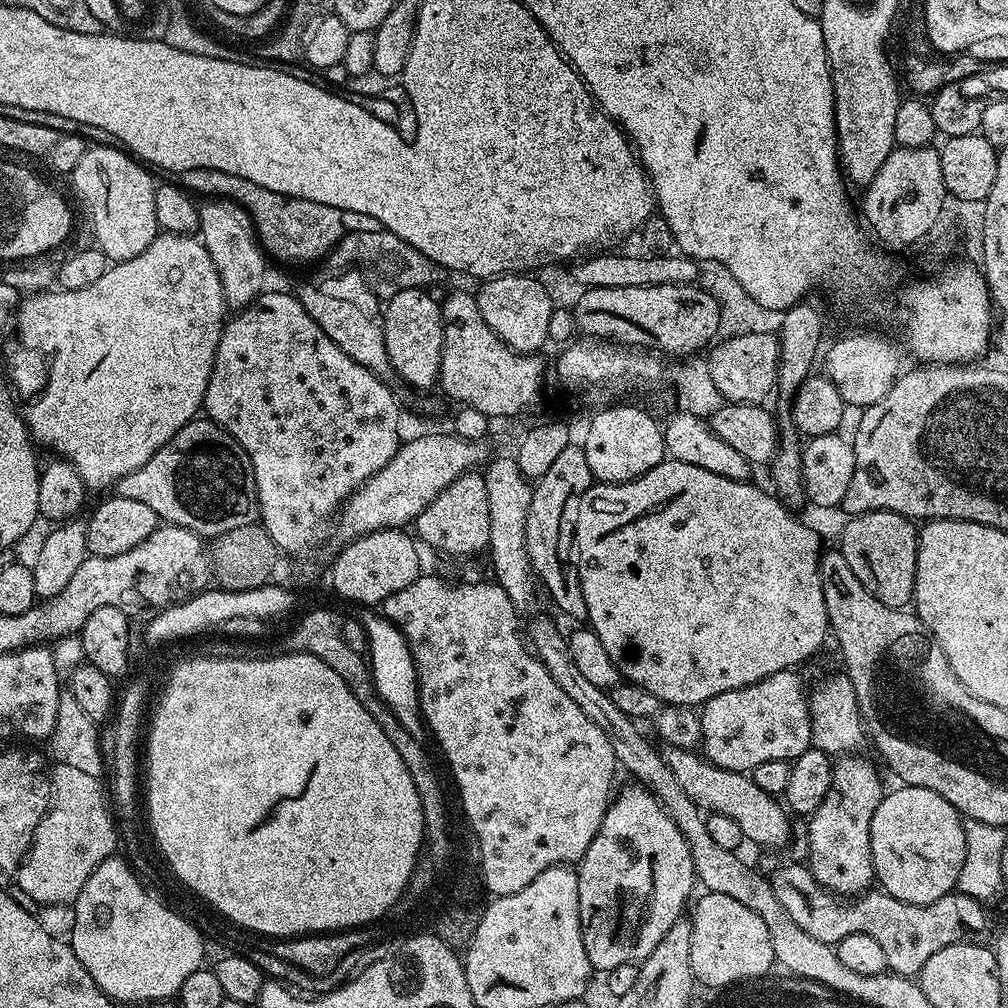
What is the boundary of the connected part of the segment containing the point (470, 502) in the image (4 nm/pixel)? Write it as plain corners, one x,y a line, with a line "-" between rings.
473,470
462,474
422,514
414,521
415,535
421,545
429,544
448,556
472,556
475,552
482,553
489,547
490,509
486,496
486,482
479,471

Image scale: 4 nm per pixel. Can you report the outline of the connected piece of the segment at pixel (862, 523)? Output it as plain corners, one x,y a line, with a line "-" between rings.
867,512
851,517
840,536
838,550
850,562
850,570
882,602
891,608
907,609
916,594
916,567
918,566
917,525
902,514

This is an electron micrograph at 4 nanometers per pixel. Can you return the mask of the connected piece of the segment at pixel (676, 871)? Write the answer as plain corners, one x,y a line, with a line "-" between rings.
637,782
628,783
630,784
626,785
617,796
615,793
611,797
602,826
598,830
594,842
590,842
590,850
586,850
586,854
578,862
578,867
575,869
578,878
578,914
582,930
582,946
586,946
586,958
590,958
593,969
600,974
607,974
614,966
639,965
641,960
645,960
650,954
650,950
654,950
654,946
658,946
658,942
662,942
662,938
666,938
666,930
670,930
670,926
674,926
674,922
681,919
683,912
680,911
683,910
684,903
688,899
690,899
689,901
693,899
692,887
697,887
698,884
694,862
690,858
690,846
686,842
682,830
678,830
678,826
670,818
668,811
656,801
655,794
649,788

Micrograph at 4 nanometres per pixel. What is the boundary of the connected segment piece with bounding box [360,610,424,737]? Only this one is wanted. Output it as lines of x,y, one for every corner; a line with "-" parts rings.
372,610
361,612
364,613
361,614
360,620
370,642
368,656
376,692
391,707
399,724
410,734
421,737
424,732
424,723
420,714
420,693
417,686
416,668
413,666
412,652
409,650
408,642
399,628
385,620
383,615
374,614
372,612
375,611

